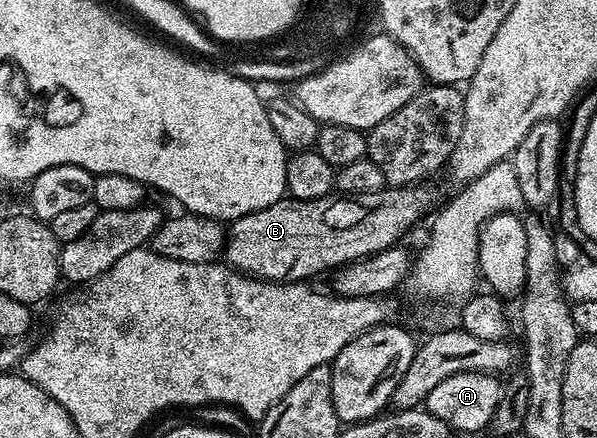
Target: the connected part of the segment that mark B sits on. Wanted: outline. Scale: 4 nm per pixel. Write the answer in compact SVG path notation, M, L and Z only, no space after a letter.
M427 185L388 186L382 191L367 195L365 202L355 197L335 198L301 201L284 197L269 205L269 209L257 209L257 213L249 213L245 217L234 220L226 228L226 266L242 271L252 279L265 279L268 283L311 281L314 275L319 275L322 271L334 272L349 263L365 259L368 255L388 251L402 240L399 238L431 207L431 191Z

